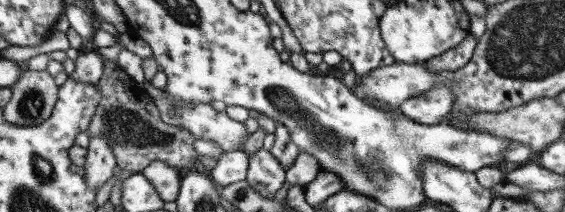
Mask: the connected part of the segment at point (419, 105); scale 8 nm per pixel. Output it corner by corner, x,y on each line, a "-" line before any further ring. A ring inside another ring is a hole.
439,84
418,96
406,99
397,108
411,121
435,125
443,121
453,102
454,93
445,84

